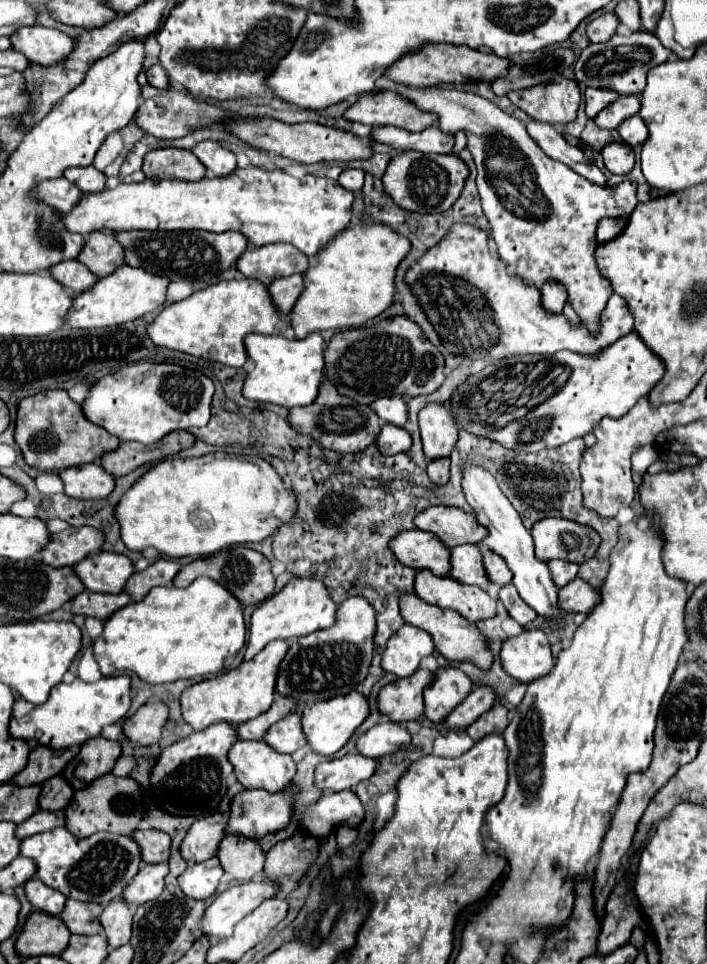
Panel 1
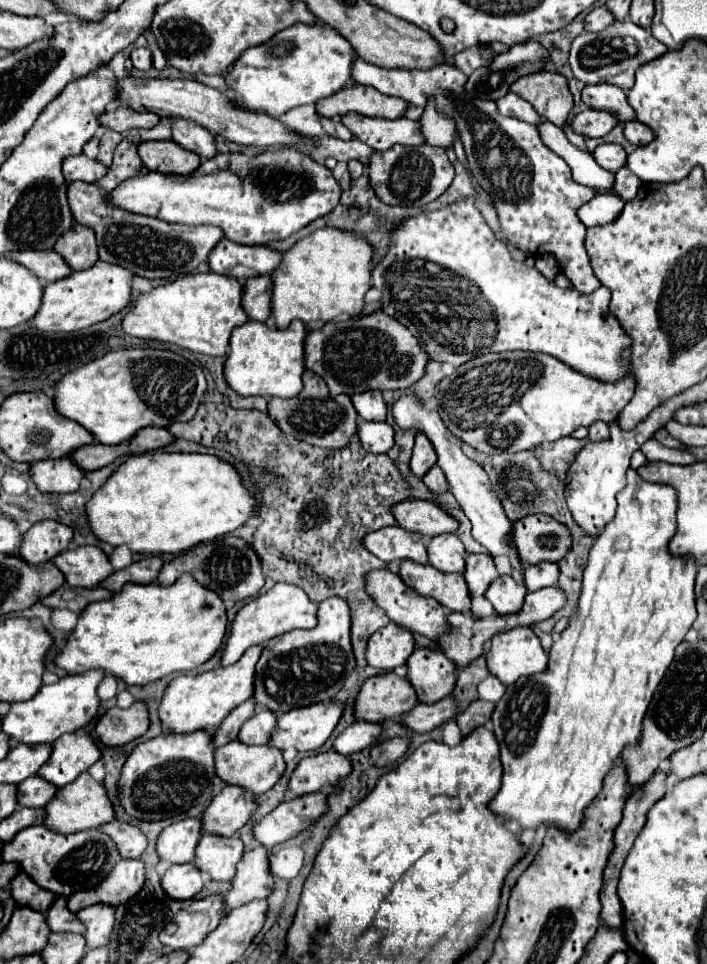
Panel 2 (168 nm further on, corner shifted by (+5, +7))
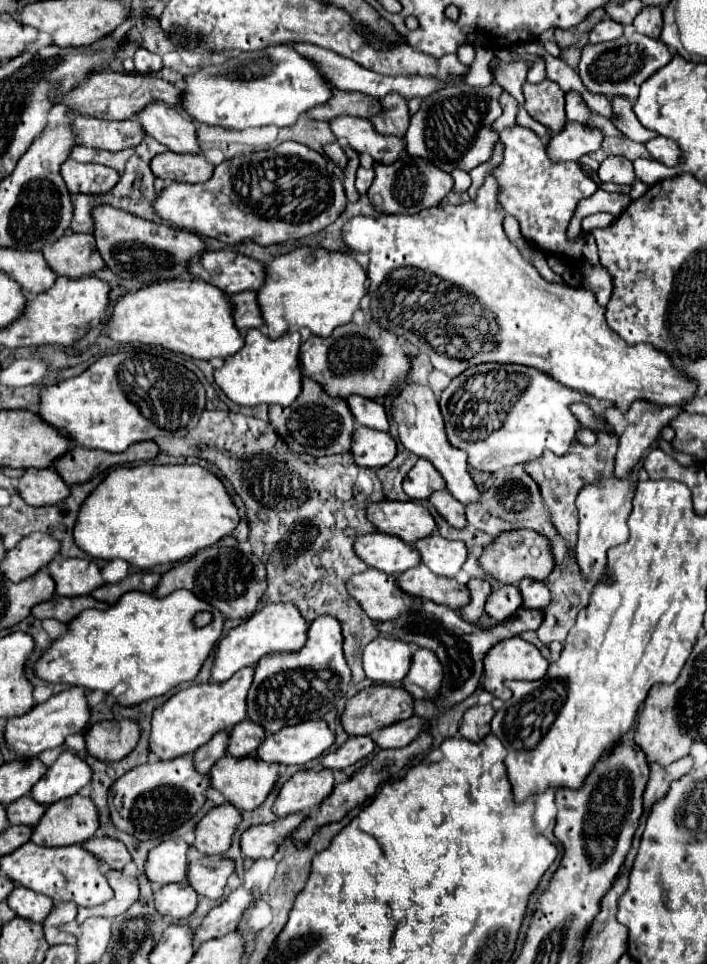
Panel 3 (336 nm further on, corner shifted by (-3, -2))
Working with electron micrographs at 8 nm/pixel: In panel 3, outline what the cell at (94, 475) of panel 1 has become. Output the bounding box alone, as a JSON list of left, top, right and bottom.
[18,469,70,507]

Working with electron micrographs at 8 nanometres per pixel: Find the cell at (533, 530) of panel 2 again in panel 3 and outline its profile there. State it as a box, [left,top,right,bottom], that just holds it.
[480,529,554,585]

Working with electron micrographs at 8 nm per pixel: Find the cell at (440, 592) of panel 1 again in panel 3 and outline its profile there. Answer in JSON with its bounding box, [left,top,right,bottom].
[396,565,470,611]

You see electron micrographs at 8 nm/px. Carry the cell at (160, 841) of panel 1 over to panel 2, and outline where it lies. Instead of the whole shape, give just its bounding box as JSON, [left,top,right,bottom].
[100,820,148,858]

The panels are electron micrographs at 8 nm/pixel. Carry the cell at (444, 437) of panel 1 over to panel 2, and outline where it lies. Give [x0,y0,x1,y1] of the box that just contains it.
[410,434,436,476]

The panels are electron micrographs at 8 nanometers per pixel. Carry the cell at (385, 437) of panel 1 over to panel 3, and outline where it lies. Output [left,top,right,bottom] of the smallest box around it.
[350,427,396,469]

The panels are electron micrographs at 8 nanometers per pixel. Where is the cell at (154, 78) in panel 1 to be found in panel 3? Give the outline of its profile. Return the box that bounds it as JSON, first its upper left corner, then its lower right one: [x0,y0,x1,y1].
[134,49,162,75]

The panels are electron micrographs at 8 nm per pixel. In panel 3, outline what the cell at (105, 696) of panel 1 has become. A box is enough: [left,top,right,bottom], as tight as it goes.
[4,687,90,757]

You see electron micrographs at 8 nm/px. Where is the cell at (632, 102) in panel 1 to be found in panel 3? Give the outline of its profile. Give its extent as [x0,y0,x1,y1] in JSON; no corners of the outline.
[546,121,602,163]

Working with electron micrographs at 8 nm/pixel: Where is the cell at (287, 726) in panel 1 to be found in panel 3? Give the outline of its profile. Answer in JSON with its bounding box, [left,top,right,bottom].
[226,719,266,757]

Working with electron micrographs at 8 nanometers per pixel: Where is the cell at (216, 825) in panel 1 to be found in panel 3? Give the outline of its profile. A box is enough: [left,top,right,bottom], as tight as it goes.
[144,837,188,885]

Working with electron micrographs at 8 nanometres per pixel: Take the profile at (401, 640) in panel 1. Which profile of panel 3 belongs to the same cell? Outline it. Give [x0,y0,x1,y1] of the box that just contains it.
[362,637,412,683]

